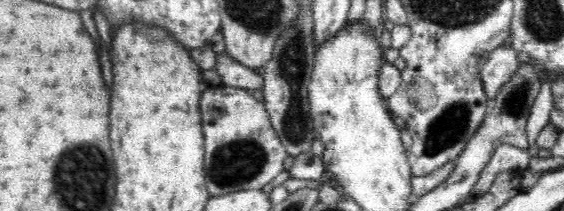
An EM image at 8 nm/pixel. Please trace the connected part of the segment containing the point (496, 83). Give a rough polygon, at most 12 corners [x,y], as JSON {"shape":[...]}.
{"shape":[[502,46],[480,64],[487,101],[493,101],[519,67]]}

